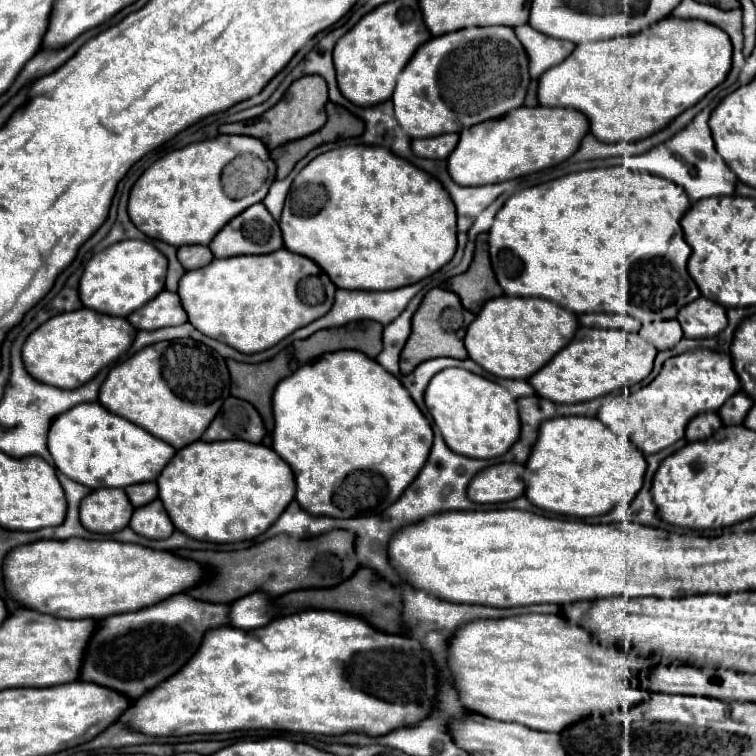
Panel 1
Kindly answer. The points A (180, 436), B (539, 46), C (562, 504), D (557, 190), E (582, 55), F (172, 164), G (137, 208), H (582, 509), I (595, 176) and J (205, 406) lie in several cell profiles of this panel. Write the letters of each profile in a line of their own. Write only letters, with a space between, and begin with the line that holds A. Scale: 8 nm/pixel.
A J
B
C H
D I
E
F G

